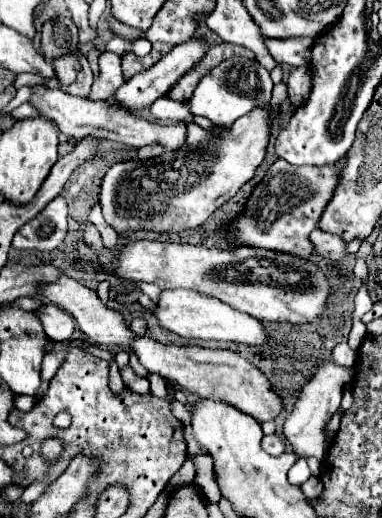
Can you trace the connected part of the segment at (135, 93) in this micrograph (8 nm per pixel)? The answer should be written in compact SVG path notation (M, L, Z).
M190 39L190 41L184 41L180 45L176 45L168 55L164 55L158 63L154 63L150 69L138 73L136 77L128 79L116 93L114 93L114 99L120 107L126 107L126 109L142 109L146 105L152 105L156 99L164 97L170 87L184 75L188 73L188 69L192 69L208 51L208 43L202 41L202 39Z

